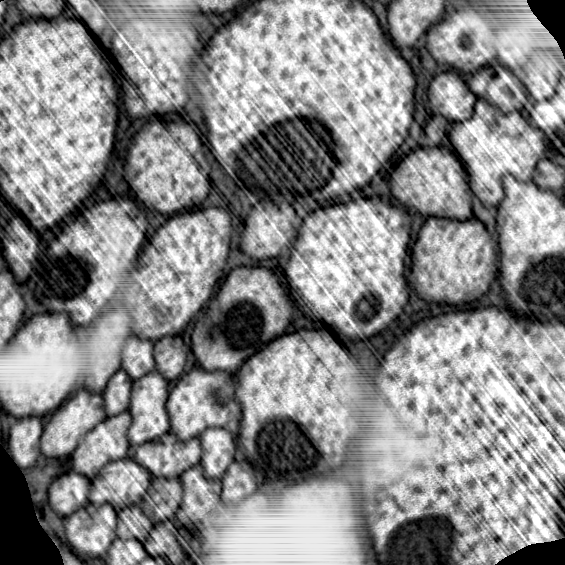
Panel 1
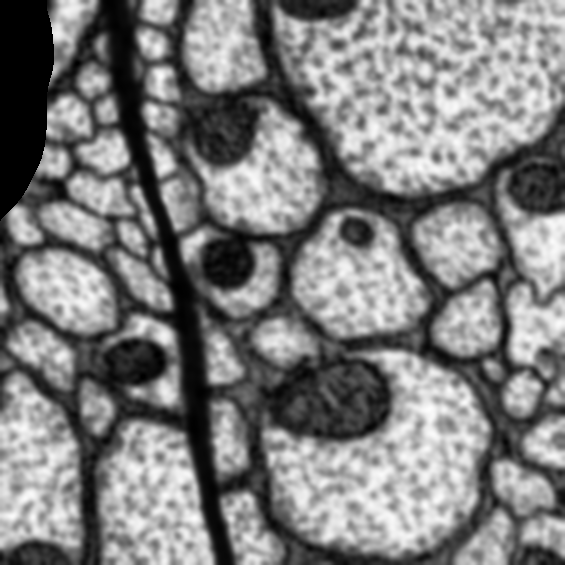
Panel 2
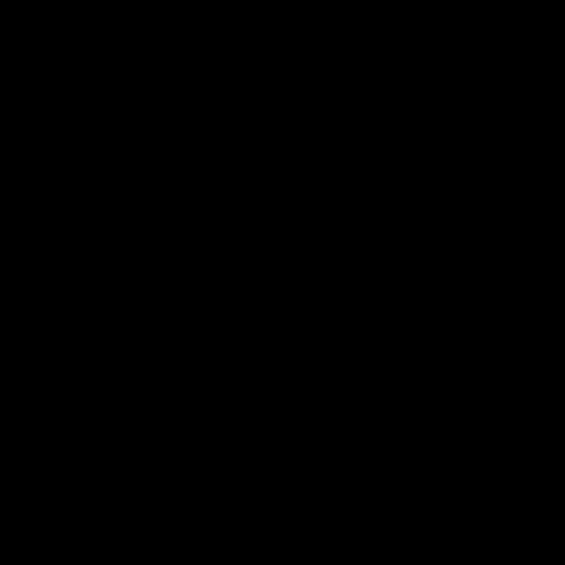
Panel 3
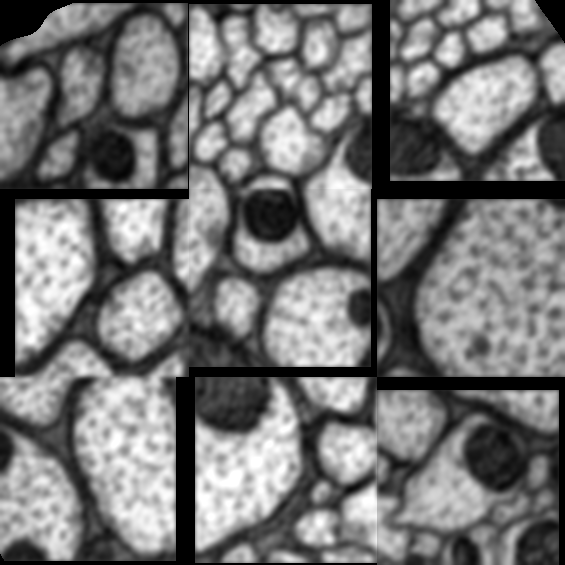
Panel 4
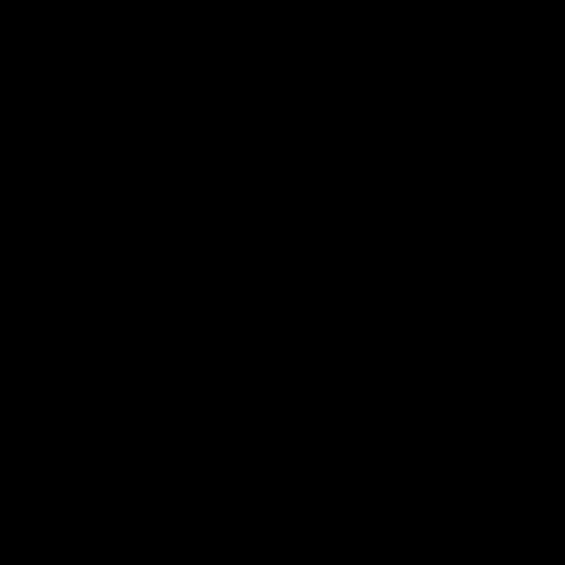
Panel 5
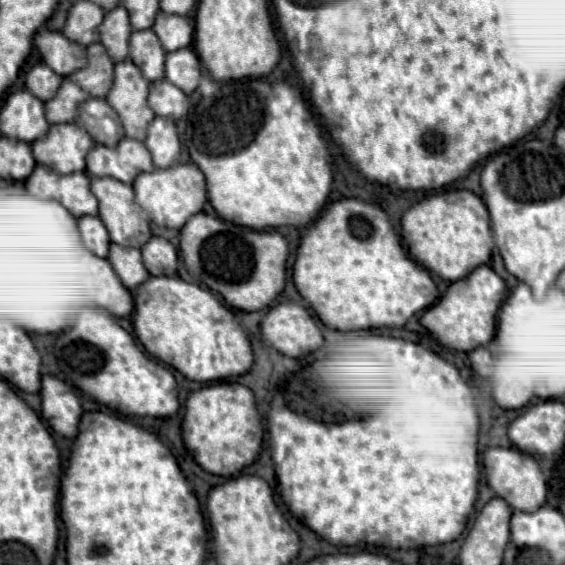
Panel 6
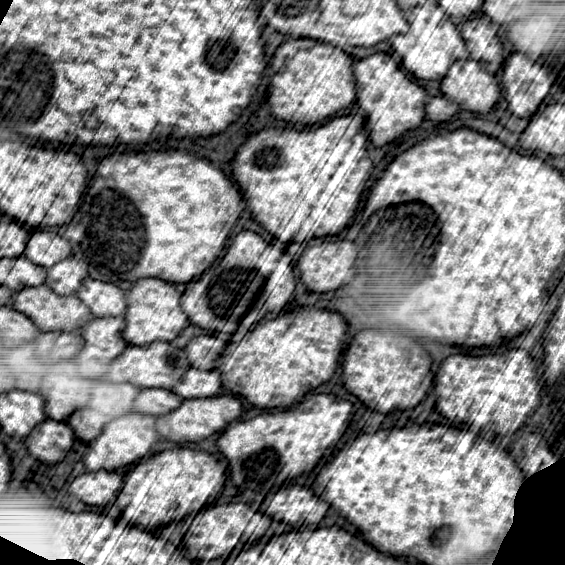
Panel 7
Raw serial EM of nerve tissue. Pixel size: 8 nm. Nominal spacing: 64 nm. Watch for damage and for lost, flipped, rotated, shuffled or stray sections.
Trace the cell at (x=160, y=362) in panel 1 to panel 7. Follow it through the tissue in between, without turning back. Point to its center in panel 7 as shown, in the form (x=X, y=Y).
(x=205, y=353)

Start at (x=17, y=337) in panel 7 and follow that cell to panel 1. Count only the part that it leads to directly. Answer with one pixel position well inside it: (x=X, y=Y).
(x=161, y=540)

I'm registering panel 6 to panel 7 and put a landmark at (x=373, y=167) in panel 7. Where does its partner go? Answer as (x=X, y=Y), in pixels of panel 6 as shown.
(x=400, y=326)

